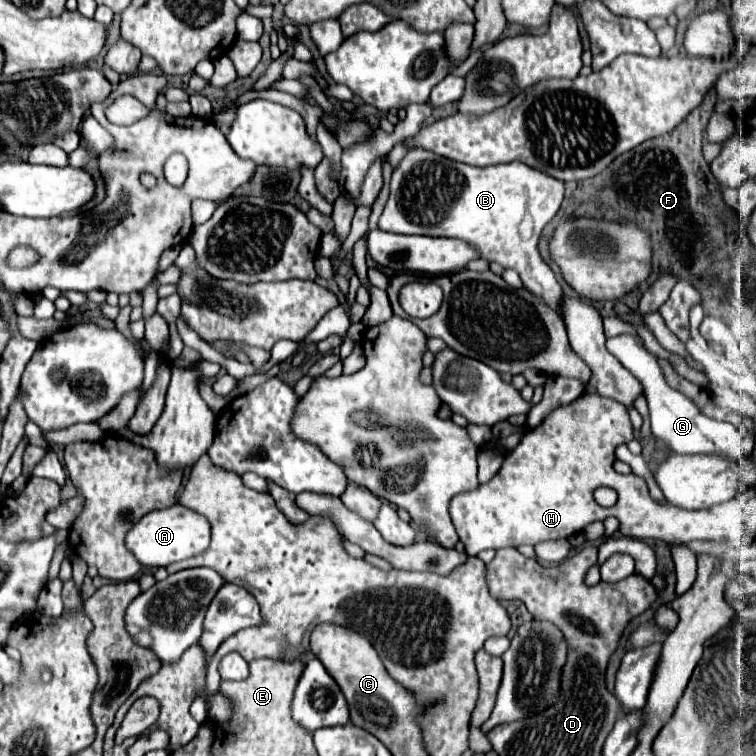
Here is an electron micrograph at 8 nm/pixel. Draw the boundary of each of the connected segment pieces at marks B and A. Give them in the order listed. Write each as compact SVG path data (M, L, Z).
M414 147L392 173L390 197L378 221L378 229L404 235L462 239L470 243L482 259L518 271L524 287L558 311L562 287L552 269L544 263L538 251L538 239L542 229L558 213L562 199L562 181L524 163L512 161L506 165L472 167Z
M172 505L168 509L150 511L144 515L128 533L126 533L126 547L138 559L138 563L146 569L166 567L170 563L194 557L202 553L210 543L210 525L200 515L182 505Z

